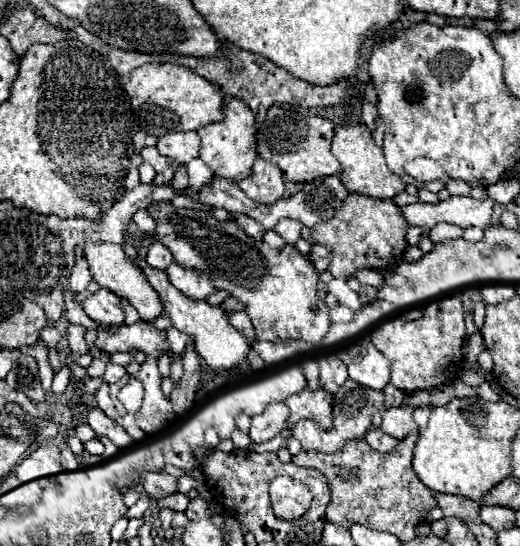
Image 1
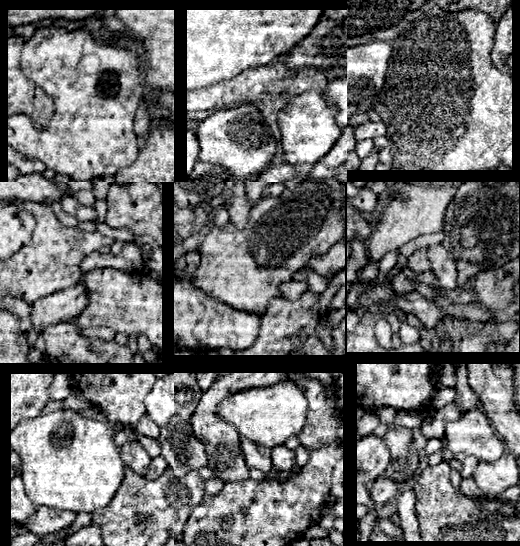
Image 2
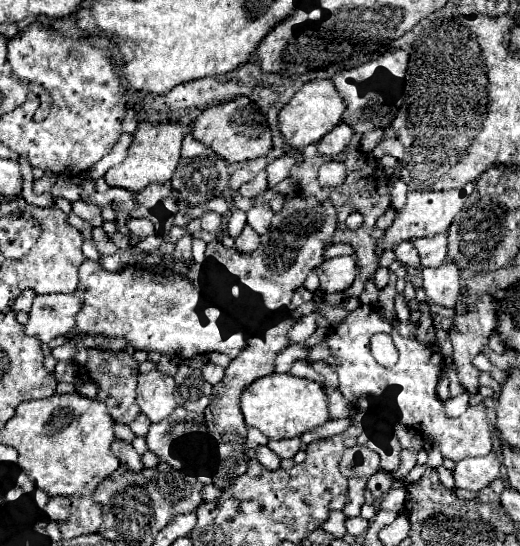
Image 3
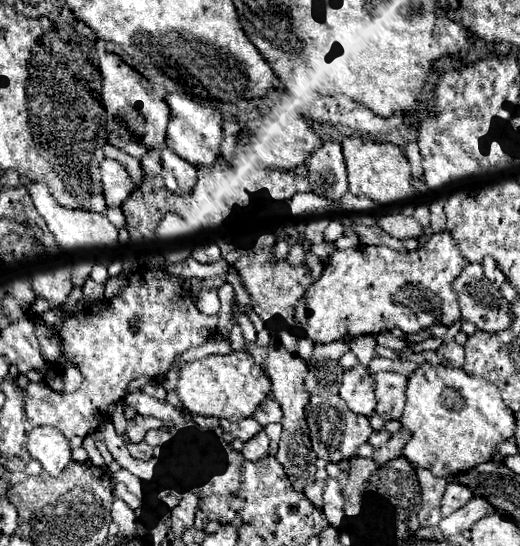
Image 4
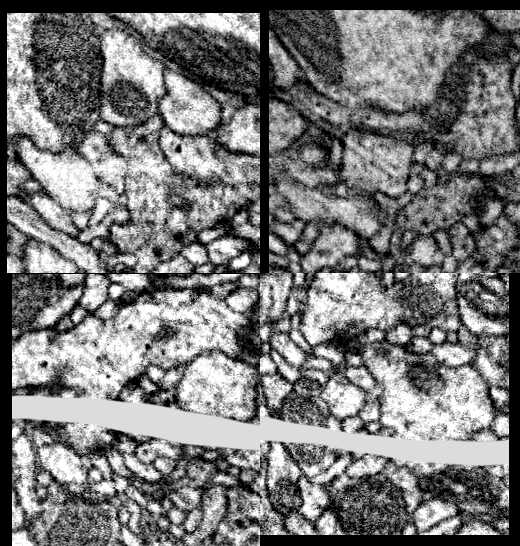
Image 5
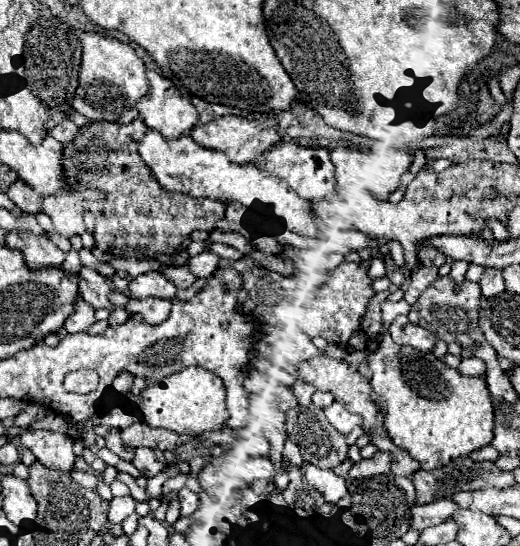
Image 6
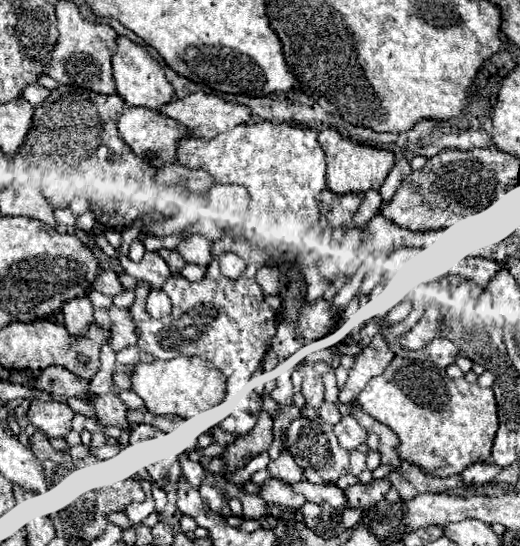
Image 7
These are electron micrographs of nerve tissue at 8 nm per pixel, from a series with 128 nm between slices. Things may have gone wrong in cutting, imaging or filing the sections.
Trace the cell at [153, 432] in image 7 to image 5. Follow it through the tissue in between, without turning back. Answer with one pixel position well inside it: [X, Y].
[165, 466]

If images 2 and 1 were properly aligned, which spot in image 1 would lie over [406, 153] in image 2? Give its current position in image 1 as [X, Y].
[102, 179]

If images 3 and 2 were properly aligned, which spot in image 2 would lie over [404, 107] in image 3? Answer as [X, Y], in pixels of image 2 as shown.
[395, 95]

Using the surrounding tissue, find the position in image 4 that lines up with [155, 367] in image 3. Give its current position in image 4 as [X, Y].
[365, 349]

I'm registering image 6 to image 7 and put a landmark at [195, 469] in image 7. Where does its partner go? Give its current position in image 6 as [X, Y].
[181, 464]

